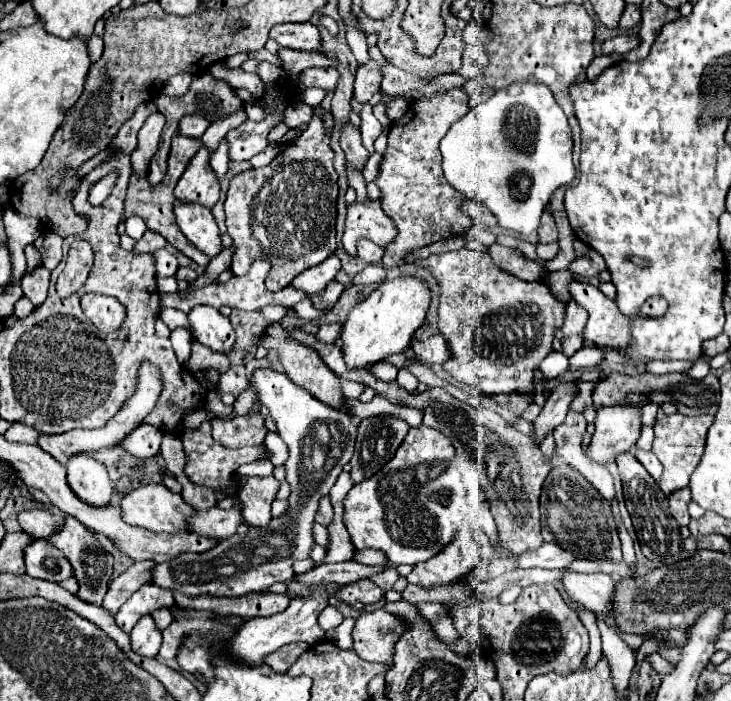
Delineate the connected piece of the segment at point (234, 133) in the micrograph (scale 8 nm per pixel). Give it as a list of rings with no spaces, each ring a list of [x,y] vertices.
[[[268,115],[264,121],[244,121],[238,129],[232,129],[226,139],[230,143],[230,159],[248,161],[252,155],[262,153],[268,147],[268,131],[272,129],[274,119]]]

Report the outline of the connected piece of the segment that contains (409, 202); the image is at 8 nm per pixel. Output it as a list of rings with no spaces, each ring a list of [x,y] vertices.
[[[462,87],[440,91],[430,99],[416,99],[406,115],[392,123],[388,135],[388,151],[380,163],[376,185],[380,189],[382,211],[396,223],[398,235],[386,245],[382,265],[400,265],[404,255],[414,247],[426,247],[430,243],[466,235],[470,219],[458,209],[464,197],[442,175],[442,155],[438,151],[440,139],[448,129],[470,111],[468,95]]]

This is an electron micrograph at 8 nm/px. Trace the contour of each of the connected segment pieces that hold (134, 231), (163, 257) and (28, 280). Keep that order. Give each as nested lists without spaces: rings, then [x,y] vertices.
[[[132,215],[132,217],[126,219],[126,233],[128,233],[132,239],[138,241],[138,239],[144,235],[144,231],[146,231],[146,223],[144,223],[140,217]]]
[[[160,249],[154,253],[156,257],[156,275],[158,277],[168,277],[168,275],[174,275],[176,269],[178,269],[178,259],[168,251],[168,249]]]
[[[36,269],[30,275],[24,275],[22,279],[22,289],[24,295],[38,307],[44,303],[46,295],[48,295],[48,279],[50,279],[50,271],[48,269]]]

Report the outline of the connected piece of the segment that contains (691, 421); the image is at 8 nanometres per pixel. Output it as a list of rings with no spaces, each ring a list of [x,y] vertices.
[[[672,413],[664,419],[658,419],[654,423],[654,445],[652,451],[664,465],[664,473],[660,479],[660,489],[670,495],[676,489],[688,487],[688,479],[694,473],[696,465],[700,463],[706,447],[706,433],[708,427],[714,423],[714,415],[682,415],[682,413]]]

